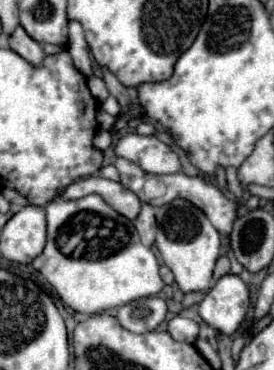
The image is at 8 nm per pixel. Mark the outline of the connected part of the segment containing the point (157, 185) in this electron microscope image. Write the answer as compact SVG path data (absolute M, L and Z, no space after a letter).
M117 158L114 163L120 175L120 182L126 189L134 191L144 203L152 203L152 205L166 205L172 203L176 197L188 199L190 203L194 203L196 207L200 207L200 211L204 211L208 215L208 219L212 221L212 225L220 231L220 233L228 233L232 229L232 223L236 219L236 205L230 197L226 197L212 181L204 179L204 177L188 177L182 171L178 173L170 173L170 175L148 175L144 173L138 165L130 163L130 161Z

